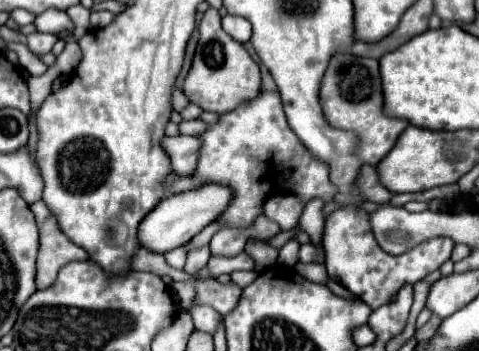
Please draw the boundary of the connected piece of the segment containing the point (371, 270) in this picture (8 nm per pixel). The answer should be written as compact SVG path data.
M348 206L332 212L326 218L322 244L326 250L328 276L336 278L344 288L348 288L362 302L366 302L372 310L378 310L380 306L388 304L392 296L396 296L398 290L406 284L416 284L426 274L438 270L446 260L450 260L454 248L454 242L448 236L438 236L420 242L418 246L410 248L400 256L392 256L378 246L368 226L368 214L362 210L352 210Z

